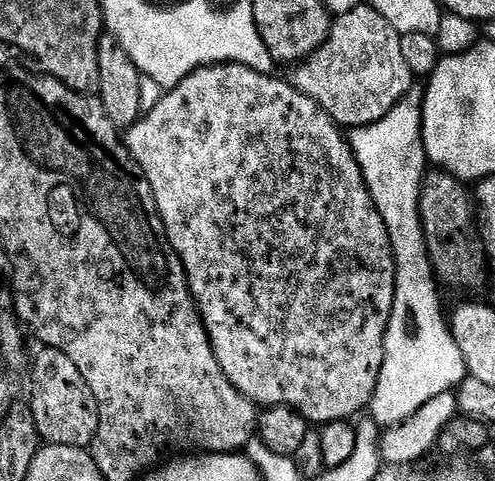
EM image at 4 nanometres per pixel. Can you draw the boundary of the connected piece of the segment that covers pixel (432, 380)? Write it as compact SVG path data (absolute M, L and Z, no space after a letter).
M414 87L405 92L405 97L370 125L358 125L348 130L349 145L357 156L359 167L363 171L363 179L371 191L371 199L383 215L383 223L387 227L387 235L391 239L393 258L395 259L395 303L391 311L391 319L385 336L385 358L383 371L379 375L379 383L375 387L375 395L371 399L367 413L372 420L382 427L403 423L411 415L423 407L435 395L456 390L467 376L463 351L459 351L459 343L455 343L449 331L447 313L441 310L441 297L437 294L439 282L433 271L433 264L427 251L427 239L423 235L421 222L421 184L425 182L427 158L423 143L423 103L425 90Z

